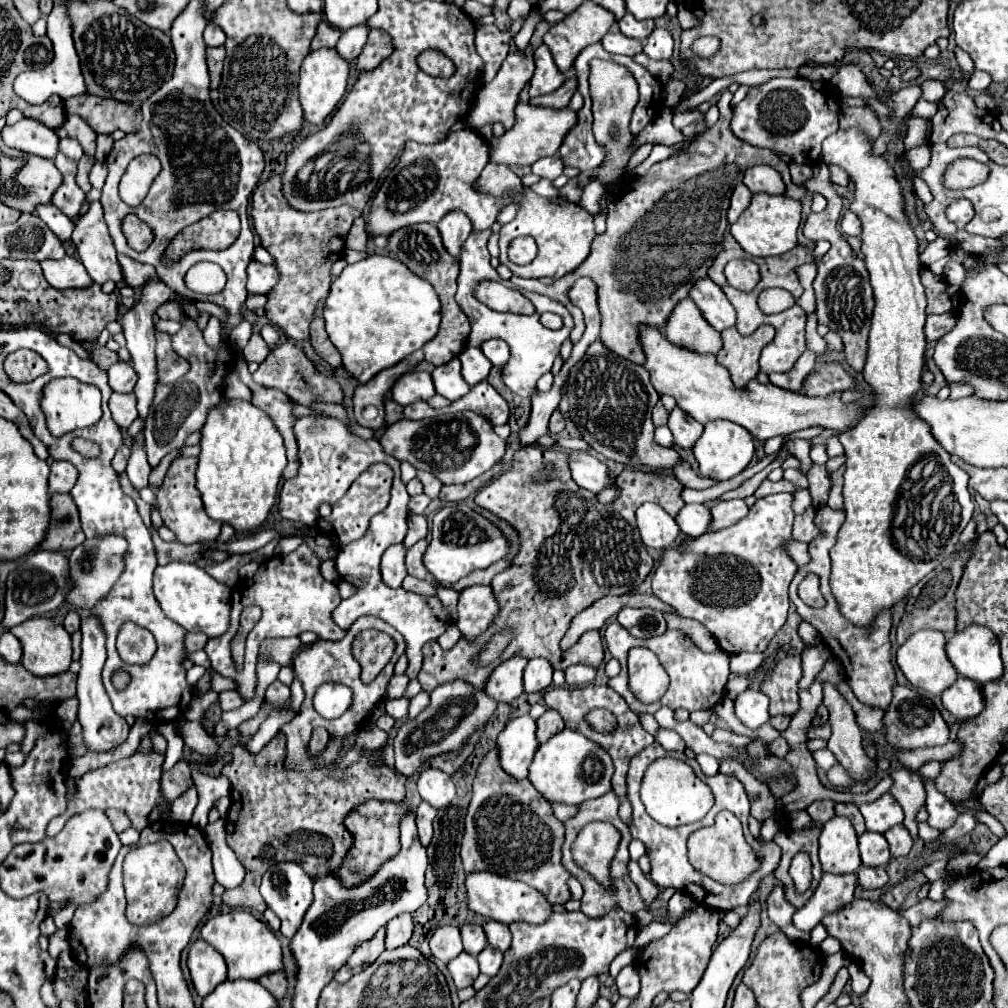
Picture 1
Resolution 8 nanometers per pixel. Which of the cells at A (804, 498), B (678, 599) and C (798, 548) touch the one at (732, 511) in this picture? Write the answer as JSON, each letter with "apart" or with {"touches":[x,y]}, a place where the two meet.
{"A":"apart","B":{"touches":[730,525]},"C":"apart"}

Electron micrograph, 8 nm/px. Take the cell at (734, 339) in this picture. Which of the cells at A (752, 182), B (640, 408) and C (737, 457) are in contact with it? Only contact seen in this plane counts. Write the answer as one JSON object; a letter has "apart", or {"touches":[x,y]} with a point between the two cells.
{"A":"apart","B":"apart","C":"apart"}

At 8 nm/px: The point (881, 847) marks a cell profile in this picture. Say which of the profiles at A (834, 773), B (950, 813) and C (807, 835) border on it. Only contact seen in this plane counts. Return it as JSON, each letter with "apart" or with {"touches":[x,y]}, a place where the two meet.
{"A":"apart","B":"apart","C":"apart"}

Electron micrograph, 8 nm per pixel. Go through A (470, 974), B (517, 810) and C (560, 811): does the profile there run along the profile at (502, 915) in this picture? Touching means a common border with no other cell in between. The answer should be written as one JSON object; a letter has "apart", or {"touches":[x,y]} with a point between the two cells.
{"A":"apart","B":{"touches":[516,880]},"C":"apart"}

